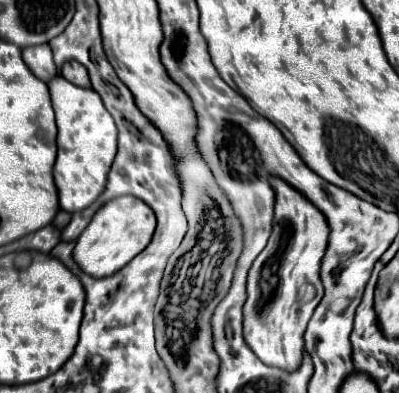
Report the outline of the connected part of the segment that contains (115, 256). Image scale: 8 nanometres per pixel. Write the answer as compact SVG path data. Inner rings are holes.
M117 197L105 203L87 229L79 235L73 257L79 267L93 277L107 277L127 265L135 255L139 255L153 237L155 231L155 213L153 209L137 197Z

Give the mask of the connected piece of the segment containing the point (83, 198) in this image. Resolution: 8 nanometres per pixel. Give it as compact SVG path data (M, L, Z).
M57 75L49 83L51 101L57 119L57 163L53 169L59 189L61 209L75 213L89 207L105 189L107 173L117 153L117 127L111 113L105 109L99 93L83 89Z

